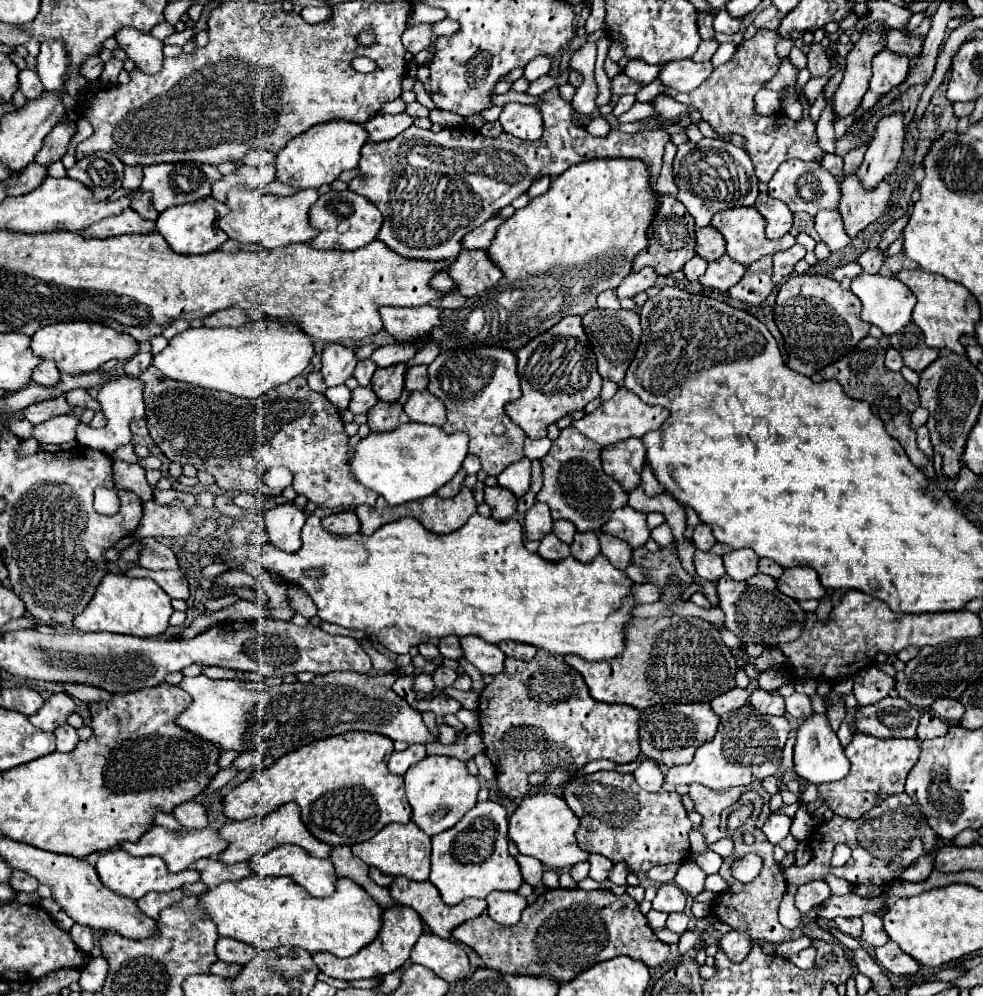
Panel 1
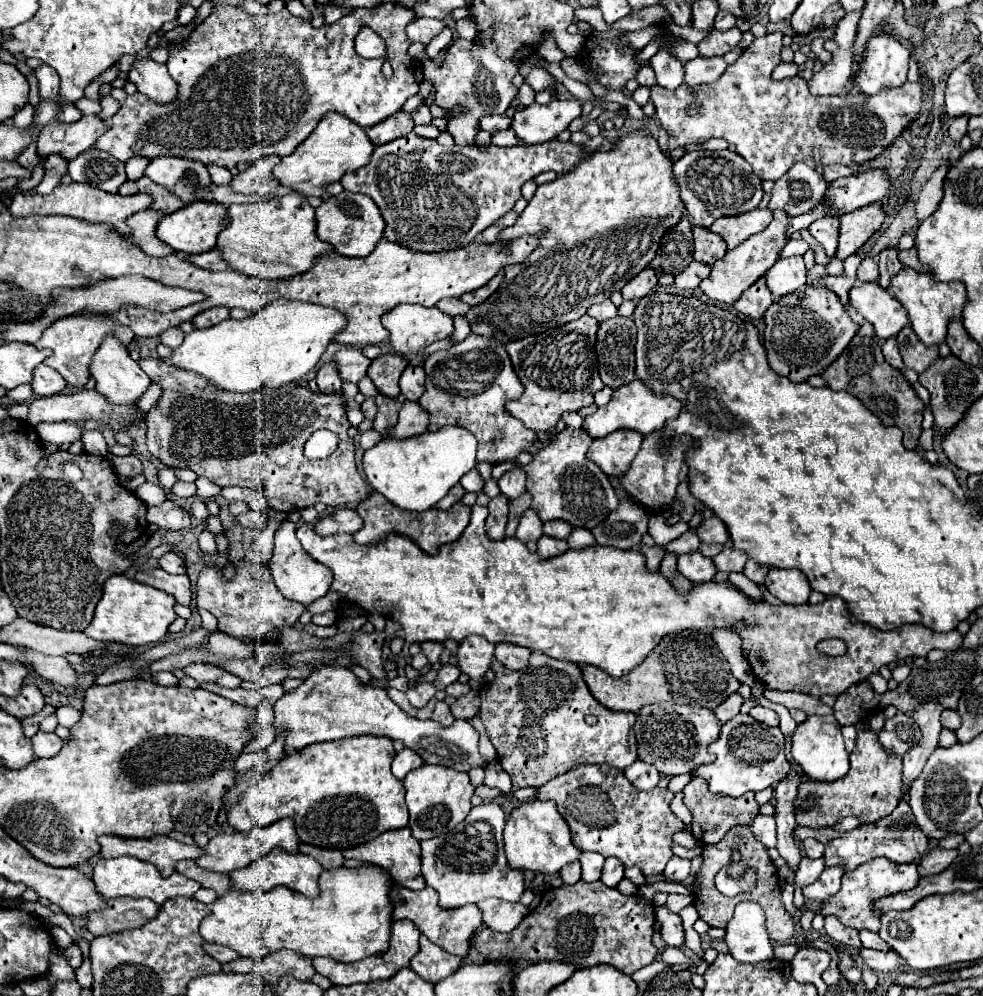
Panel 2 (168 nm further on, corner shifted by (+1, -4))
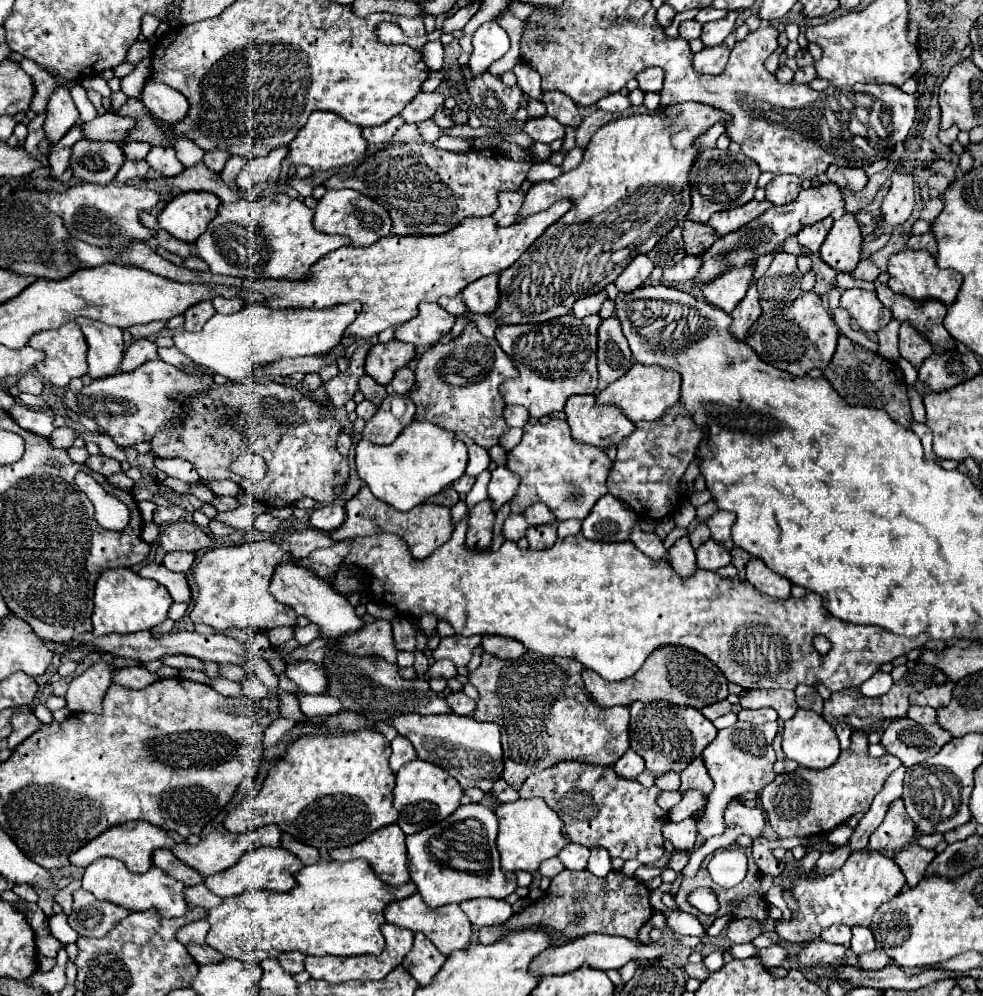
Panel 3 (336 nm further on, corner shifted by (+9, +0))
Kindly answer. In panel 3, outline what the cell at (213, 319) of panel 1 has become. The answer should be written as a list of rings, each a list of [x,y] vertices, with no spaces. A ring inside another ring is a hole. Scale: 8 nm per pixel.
[[[200,302],[200,304],[194,304],[190,306],[186,312],[184,312],[184,330],[188,332],[198,332],[212,316],[216,314],[212,302]]]

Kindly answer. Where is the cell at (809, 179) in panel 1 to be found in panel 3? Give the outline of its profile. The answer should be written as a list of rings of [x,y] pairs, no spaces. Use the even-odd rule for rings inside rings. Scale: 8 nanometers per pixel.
[[[780,174],[766,186],[766,200],[772,204],[790,204],[796,200],[798,192],[802,190],[802,180],[792,174]]]

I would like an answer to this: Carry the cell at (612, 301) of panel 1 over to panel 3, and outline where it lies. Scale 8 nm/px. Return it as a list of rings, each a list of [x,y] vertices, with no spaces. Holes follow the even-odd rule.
[[[604,290],[598,292],[598,294],[592,294],[592,296],[588,296],[588,298],[582,298],[580,302],[576,302],[576,304],[572,306],[572,314],[578,316],[578,318],[586,318],[588,314],[598,312],[604,300],[606,300],[606,292],[604,292]]]

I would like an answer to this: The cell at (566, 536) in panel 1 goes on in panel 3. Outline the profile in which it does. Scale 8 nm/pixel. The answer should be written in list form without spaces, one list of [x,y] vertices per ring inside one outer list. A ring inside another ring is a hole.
[[[532,504],[528,506],[524,512],[524,518],[530,526],[538,526],[538,524],[548,524],[548,522],[554,522],[556,518],[552,516],[552,512],[548,510],[546,504]]]

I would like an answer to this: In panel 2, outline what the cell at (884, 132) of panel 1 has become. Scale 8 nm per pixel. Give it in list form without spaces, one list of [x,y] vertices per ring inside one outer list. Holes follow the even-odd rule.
[[[872,168],[868,172],[852,174],[848,178],[834,180],[824,200],[832,204],[832,212],[852,212],[882,200],[890,188],[890,174],[886,168]]]

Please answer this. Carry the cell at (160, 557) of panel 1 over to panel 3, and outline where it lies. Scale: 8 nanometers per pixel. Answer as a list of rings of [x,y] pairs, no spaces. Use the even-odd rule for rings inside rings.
[[[168,552],[164,566],[168,566],[172,572],[188,572],[194,564],[194,558],[194,552]]]

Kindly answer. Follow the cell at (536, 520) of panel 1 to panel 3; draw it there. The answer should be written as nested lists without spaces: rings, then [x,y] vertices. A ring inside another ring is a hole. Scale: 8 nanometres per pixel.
[[[510,514],[510,516],[506,518],[504,528],[502,528],[502,536],[504,536],[506,540],[518,542],[520,538],[524,538],[526,528],[528,528],[528,522],[524,520],[522,514]]]

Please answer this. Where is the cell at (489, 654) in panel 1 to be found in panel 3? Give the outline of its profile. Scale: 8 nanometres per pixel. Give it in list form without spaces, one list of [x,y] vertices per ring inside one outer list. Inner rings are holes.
[[[476,634],[476,636],[448,636],[448,638],[442,638],[438,648],[432,652],[432,656],[436,660],[442,660],[442,658],[450,658],[454,662],[456,668],[462,668],[470,662],[472,658],[472,650],[474,646],[478,646],[482,642],[482,636]]]

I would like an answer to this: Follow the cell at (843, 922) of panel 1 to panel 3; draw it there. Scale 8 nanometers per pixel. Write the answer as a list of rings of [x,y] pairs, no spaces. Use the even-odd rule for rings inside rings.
[[[830,926],[822,932],[822,940],[830,942],[830,944],[840,944],[844,948],[850,946],[850,936],[852,936],[852,932],[848,926]]]

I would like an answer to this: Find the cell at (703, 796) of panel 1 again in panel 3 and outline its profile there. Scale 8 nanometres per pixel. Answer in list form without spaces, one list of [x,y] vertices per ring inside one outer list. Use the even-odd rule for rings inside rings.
[[[698,756],[696,760],[692,760],[692,764],[688,764],[688,768],[682,770],[682,786],[680,786],[680,792],[686,792],[688,788],[698,788],[704,794],[710,794],[712,788],[714,788],[712,778],[706,772],[706,766],[704,766],[702,756]]]

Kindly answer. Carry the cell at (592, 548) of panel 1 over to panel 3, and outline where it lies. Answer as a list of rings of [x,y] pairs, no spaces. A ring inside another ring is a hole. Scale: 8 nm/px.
[[[564,520],[558,524],[558,538],[576,536],[576,534],[580,534],[580,522],[578,520]]]

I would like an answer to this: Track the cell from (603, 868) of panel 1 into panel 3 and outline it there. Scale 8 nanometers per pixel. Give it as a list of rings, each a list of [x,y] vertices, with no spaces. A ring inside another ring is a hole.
[[[572,842],[566,844],[562,848],[562,852],[558,854],[558,858],[564,864],[564,868],[568,868],[568,870],[584,870],[588,856],[590,856],[590,850],[586,846],[572,844]]]

